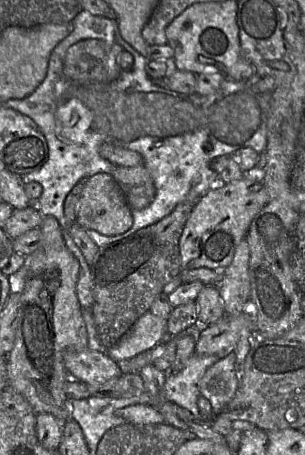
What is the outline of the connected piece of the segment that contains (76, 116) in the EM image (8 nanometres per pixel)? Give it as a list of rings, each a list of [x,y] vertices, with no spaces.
[[[84,8],[71,22],[72,31],[53,49],[46,76],[35,91],[25,98],[1,103],[30,117],[47,142],[48,158],[45,163],[39,170],[21,175],[25,183],[36,181],[42,186],[40,197],[32,202],[43,217],[53,216],[63,226],[65,198],[75,184],[98,172],[113,172],[116,165],[99,154],[99,147],[105,142],[140,153],[156,191],[148,206],[131,210],[132,225],[126,232],[107,236],[92,229],[84,229],[98,247],[156,223],[180,202],[195,204],[219,181],[219,174],[210,167],[213,159],[232,155],[243,147],[251,147],[259,154],[266,150],[271,94],[255,92],[248,81],[226,78],[213,94],[180,94],[157,85],[146,72],[149,59],[134,48],[133,67],[123,70],[116,80],[86,84],[70,81],[63,73],[67,50],[73,44],[87,39],[117,43],[118,29],[117,19],[95,16]]]

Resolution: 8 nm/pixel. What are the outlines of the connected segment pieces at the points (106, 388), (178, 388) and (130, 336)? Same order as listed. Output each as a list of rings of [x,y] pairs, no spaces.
[[[138,373],[121,375],[101,385],[87,385],[87,388],[91,396],[100,398],[128,398],[146,394],[149,403],[143,404],[150,406],[150,398],[145,391],[142,379]]]
[[[193,353],[178,373],[166,373],[164,394],[167,400],[188,410],[194,419],[202,420],[197,405],[201,395],[198,383],[206,370],[219,360],[217,356]]]
[[[150,311],[143,314],[114,346],[106,350],[115,362],[130,360],[138,354],[154,348],[167,334],[167,320]]]

